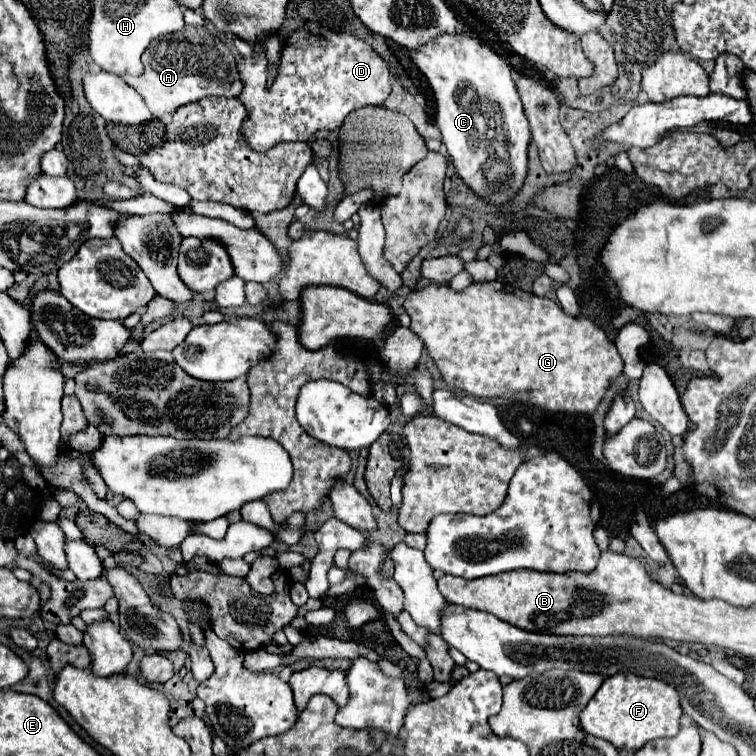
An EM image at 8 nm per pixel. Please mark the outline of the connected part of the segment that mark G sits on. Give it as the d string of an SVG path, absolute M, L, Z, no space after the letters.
M491 281L491 283L471 283L469 287L465 287L463 291L453 291L447 283L429 283L421 289L411 291L405 297L403 307L411 318L411 331L423 341L425 349L429 351L429 357L433 361L433 365L441 371L443 381L451 387L451 389L459 389L471 397L481 397L481 399L493 399L493 397L503 397L507 393L529 393L529 405L531 407L539 407L545 409L549 413L563 413L563 415L589 415L595 413L601 399L605 397L609 383L619 377L623 373L623 359L619 357L619 351L615 349L615 343L607 337L607 333L597 327L593 321L585 319L585 317L571 317L567 315L555 301L547 299L547 297L537 297L533 293L525 293L521 289L517 289L515 295L515 287L511 287L509 283L501 283L501 281Z

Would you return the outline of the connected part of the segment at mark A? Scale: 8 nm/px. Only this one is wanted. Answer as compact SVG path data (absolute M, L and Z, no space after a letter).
M185 25L181 31L167 37L155 39L149 55L143 57L143 73L139 77L129 75L127 83L143 95L155 117L171 115L181 105L199 101L203 97L239 97L243 91L237 59L229 47L217 35L211 35L205 27L191 25Z

